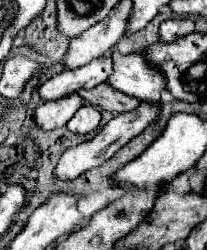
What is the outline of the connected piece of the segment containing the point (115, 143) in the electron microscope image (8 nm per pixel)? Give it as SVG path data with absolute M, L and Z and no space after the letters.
M141 102L139 108L135 108L135 110L127 112L127 114L117 114L117 116L113 116L113 118L97 132L97 136L95 136L93 140L87 140L87 142L81 142L81 144L77 144L77 146L71 146L71 148L67 148L67 150L61 154L59 164L57 164L57 168L55 168L55 178L57 178L57 180L71 182L71 180L79 178L81 174L85 174L87 170L91 170L91 168L95 168L95 166L101 166L101 164L107 162L119 148L123 148L129 140L133 140L137 134L141 134L141 132L145 130L145 126L157 118L157 112L159 112L157 104Z

